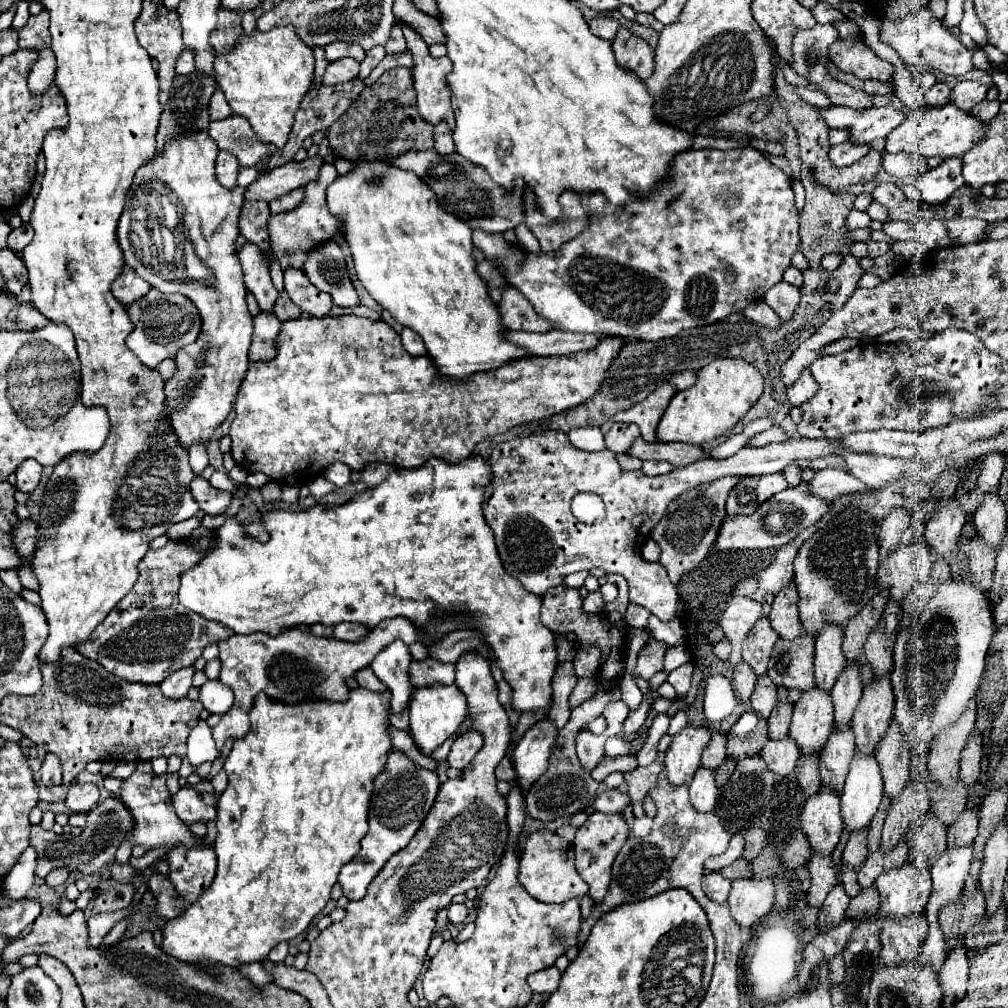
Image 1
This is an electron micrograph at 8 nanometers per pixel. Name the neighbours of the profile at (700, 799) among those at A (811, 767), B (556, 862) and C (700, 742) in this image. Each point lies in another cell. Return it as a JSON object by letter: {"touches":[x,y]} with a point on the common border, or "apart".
{"A":"apart","B":"apart","C":{"touches":[694,775]}}

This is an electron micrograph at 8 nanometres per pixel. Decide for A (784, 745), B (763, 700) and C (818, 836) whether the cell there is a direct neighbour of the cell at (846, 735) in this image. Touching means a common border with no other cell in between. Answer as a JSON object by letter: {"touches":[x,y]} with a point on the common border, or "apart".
{"A":"apart","B":"apart","C":{"touches":[831,789]}}

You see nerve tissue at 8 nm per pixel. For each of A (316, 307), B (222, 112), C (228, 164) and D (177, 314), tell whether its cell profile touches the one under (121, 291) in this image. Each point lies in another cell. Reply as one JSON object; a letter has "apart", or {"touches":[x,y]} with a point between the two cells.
{"A":"apart","B":"apart","C":"apart","D":{"touches":[140,299]}}

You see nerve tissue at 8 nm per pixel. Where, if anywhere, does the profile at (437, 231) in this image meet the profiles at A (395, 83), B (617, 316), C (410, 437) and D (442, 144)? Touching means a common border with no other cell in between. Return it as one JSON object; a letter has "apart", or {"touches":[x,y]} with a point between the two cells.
{"A":{"touches":[371,160]},"B":{"touches":[472,239]},"C":{"touches":[442,372]},"D":"apart"}

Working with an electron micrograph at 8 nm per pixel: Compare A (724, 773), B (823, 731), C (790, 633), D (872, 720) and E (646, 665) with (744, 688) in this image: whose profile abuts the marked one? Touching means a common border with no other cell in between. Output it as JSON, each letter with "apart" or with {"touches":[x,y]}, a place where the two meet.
{"A":"apart","B":"apart","C":"apart","D":"apart","E":"apart"}

